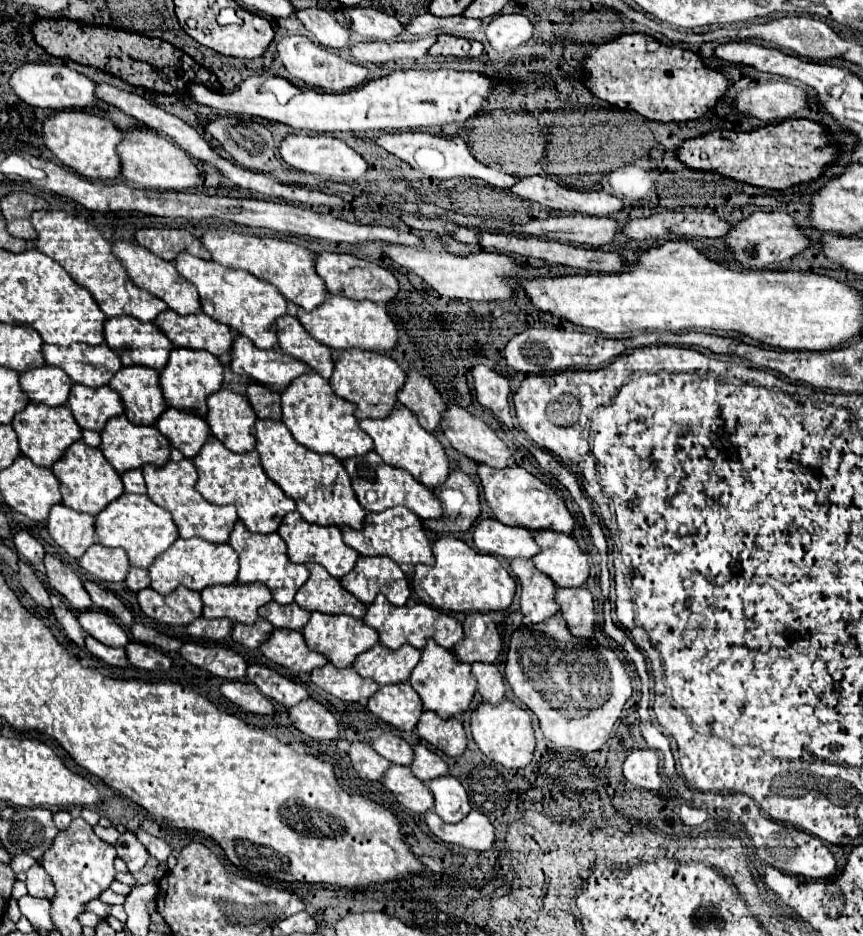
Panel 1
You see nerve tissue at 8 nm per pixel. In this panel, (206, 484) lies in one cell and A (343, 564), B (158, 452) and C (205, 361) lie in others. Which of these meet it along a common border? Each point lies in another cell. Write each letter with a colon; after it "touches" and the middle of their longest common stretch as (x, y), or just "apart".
A: touches (282, 519)
B: apart
C: apart

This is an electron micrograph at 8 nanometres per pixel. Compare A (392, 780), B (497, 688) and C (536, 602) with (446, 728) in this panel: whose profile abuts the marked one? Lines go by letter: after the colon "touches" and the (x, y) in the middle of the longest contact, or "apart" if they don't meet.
A: apart
B: apart
C: apart

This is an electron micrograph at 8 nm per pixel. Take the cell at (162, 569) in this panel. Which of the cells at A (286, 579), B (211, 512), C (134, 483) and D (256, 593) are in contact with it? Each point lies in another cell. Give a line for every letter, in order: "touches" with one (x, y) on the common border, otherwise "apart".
A: touches (237, 558)
B: touches (203, 539)
C: apart
D: touches (218, 584)

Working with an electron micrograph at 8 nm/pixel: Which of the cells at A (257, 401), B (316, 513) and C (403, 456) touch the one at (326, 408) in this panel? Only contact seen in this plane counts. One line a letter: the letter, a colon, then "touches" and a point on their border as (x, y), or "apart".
A: touches (281, 406)
B: touches (308, 447)
C: touches (367, 434)

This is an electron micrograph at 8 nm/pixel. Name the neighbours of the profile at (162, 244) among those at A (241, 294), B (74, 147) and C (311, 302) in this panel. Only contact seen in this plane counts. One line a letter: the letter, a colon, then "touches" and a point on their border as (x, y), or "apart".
A: touches (192, 255)
B: apart
C: touches (205, 248)

